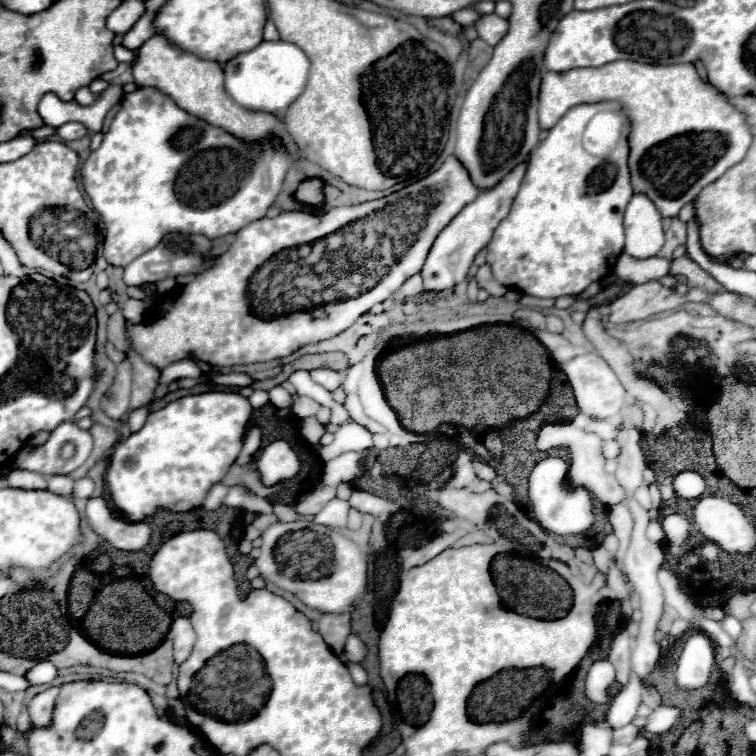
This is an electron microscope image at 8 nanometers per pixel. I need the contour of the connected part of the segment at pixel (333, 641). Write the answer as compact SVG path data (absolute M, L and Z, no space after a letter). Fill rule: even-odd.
M321 615L317 621L317 631L323 635L325 643L331 647L335 655L341 655L345 639L351 633L349 627L349 615Z

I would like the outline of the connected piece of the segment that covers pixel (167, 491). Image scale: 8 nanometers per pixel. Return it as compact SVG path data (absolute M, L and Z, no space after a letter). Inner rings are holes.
M209 391L201 395L187 395L177 401L167 403L163 409L151 411L145 425L131 433L127 439L119 441L113 447L113 455L105 473L105 483L109 487L115 507L123 513L123 519L137 523L155 515L159 509L167 511L191 511L203 505L209 489L219 483L229 467L235 463L241 445L243 433L249 423L253 407L239 393Z

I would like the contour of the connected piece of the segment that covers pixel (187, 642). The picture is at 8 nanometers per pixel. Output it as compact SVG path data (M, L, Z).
M177 617L171 623L171 629L167 633L167 639L173 641L175 661L177 663L183 663L191 655L191 649L193 649L193 643L195 643L195 631L193 631L189 619L187 617Z

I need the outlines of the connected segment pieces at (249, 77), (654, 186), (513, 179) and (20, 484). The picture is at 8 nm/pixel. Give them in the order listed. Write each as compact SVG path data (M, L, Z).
M261 41L255 49L235 55L223 65L225 71L225 91L241 107L251 111L285 111L293 99L301 95L309 75L309 59L295 45L285 41Z
M613 61L597 69L571 69L565 73L545 71L539 91L539 123L541 129L551 129L571 107L581 103L597 103L597 101L621 101L623 111L631 119L631 135L629 135L629 169L631 169L631 183L637 193L647 195L663 217L677 217L679 209L693 201L703 187L717 181L729 167L737 165L751 141L753 135L749 131L749 123L745 115L733 107L725 93L717 91L709 81L703 81L697 73L693 63L677 63L677 65L651 65L651 63L637 63L637 61Z
M525 159L525 163L521 163L521 167L513 167L513 171L509 171L509 175L505 175L505 179L501 179L501 183L497 183L497 187L493 187L493 191L481 191L479 197L473 203L465 205L461 209L461 213L439 233L439 237L435 239L435 243L429 251L429 257L423 265L423 269L421 269L423 281L425 281L425 291L451 289L467 277L475 255L491 241L493 231L497 229L501 219L505 219L505 215L509 213L509 207L519 191L521 175L525 175L527 165L529 165L529 159Z
M13 469L7 475L9 487L17 487L17 489L47 489L47 479L41 473L35 471L25 471L25 469Z

